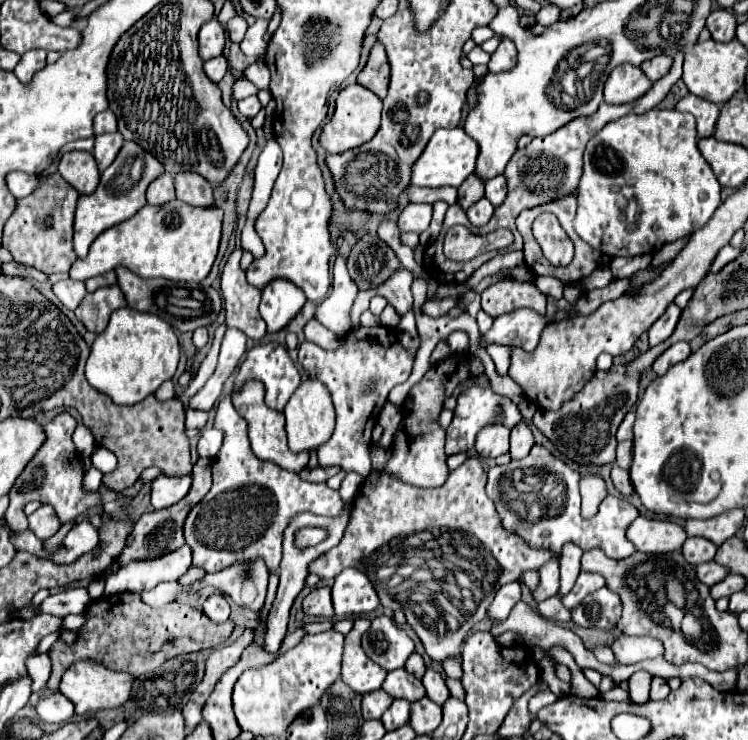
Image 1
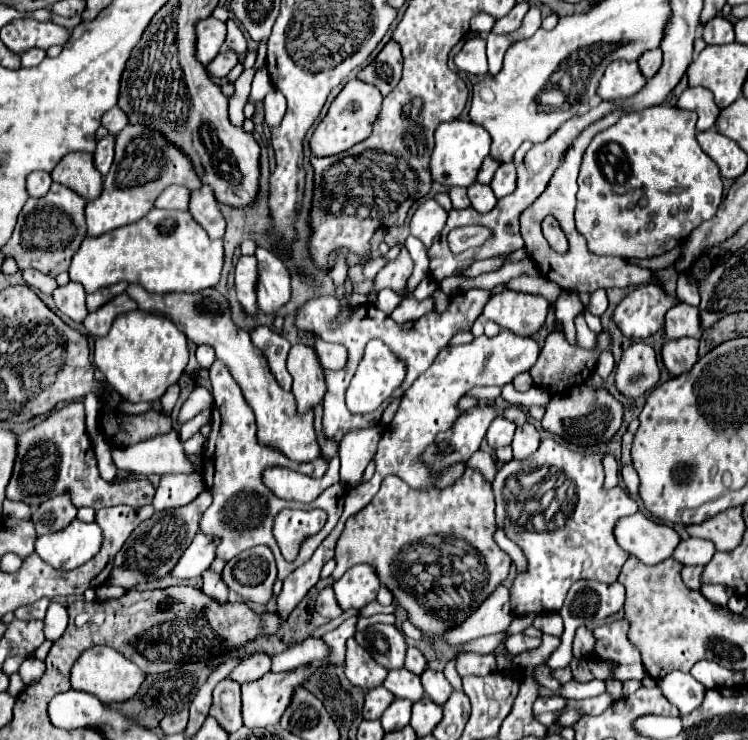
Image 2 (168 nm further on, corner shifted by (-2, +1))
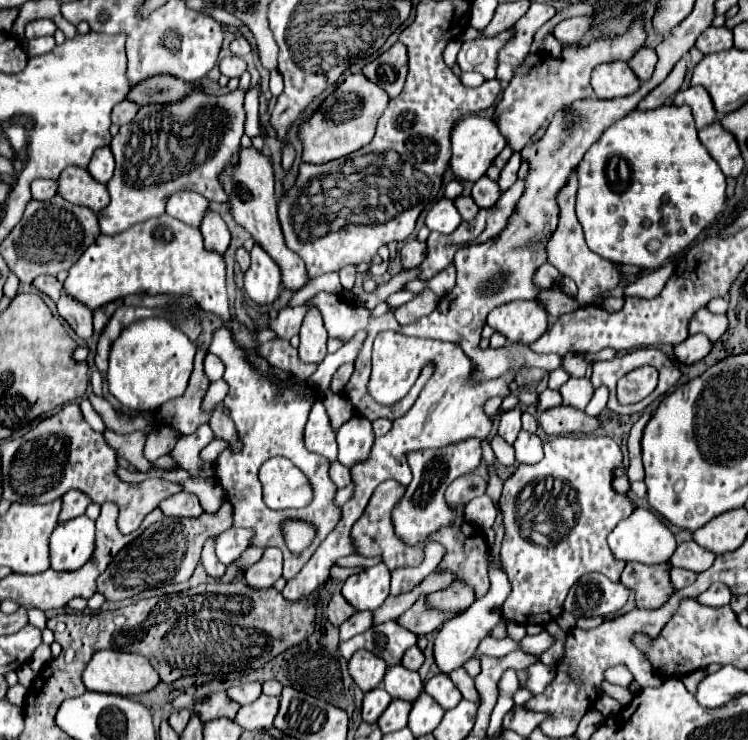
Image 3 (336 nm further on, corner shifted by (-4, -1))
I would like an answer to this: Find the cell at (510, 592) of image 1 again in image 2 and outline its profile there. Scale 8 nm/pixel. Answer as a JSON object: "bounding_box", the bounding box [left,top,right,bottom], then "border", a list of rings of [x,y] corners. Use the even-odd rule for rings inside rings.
{"bounding_box":[443,586,515,646],"border":[[[499,586],[461,626],[455,626],[447,636],[443,636],[449,644],[457,646],[469,642],[473,638],[489,636],[507,630],[511,620],[515,618],[511,610],[511,596],[505,586]]]}

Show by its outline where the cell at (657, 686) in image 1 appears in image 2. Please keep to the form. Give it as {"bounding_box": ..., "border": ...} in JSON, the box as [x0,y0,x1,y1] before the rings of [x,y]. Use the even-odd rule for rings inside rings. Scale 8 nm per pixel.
{"bounding_box":[657,672,705,714],"border":[[[671,672],[657,680],[657,686],[663,690],[663,696],[679,708],[681,714],[689,714],[697,704],[701,704],[705,686],[699,684],[691,674]]]}

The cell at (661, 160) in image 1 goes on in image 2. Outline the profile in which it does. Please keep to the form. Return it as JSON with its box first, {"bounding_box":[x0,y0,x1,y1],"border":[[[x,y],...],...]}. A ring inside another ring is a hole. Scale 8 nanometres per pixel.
{"bounding_box":[575,106,723,258],"border":[[[651,106],[645,108],[641,112],[633,112],[633,114],[623,114],[621,120],[615,126],[609,126],[607,130],[599,132],[589,148],[583,154],[583,164],[581,164],[581,172],[579,172],[579,192],[577,192],[577,208],[575,208],[575,220],[577,220],[577,230],[587,238],[589,250],[593,254],[607,254],[607,256],[619,256],[619,258],[651,258],[651,256],[659,256],[665,254],[669,250],[673,250],[675,246],[679,246],[701,222],[711,220],[721,204],[721,196],[723,196],[723,182],[717,170],[717,164],[701,150],[697,138],[695,138],[695,122],[697,122],[697,114],[695,112],[687,112],[687,110],[679,110],[675,106]]]}

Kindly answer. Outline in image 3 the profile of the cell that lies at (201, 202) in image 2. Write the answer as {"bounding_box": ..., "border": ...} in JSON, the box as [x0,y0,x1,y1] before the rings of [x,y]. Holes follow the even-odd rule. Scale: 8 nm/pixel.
{"bounding_box":[201,212,231,254],"border":[[[207,212],[207,216],[203,218],[201,224],[201,234],[205,238],[205,248],[217,254],[225,254],[225,250],[229,248],[231,242],[231,234],[227,230],[227,224],[223,222],[223,218],[215,212]]]}

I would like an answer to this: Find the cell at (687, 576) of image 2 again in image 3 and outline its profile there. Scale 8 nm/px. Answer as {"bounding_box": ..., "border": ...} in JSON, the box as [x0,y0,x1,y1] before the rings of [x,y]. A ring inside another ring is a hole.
{"bounding_box":[669,568,697,588],"border":[[[671,568],[669,578],[671,578],[671,584],[673,584],[675,588],[685,588],[685,586],[689,586],[691,582],[695,582],[697,574],[691,572],[691,570],[685,570],[685,568]]]}

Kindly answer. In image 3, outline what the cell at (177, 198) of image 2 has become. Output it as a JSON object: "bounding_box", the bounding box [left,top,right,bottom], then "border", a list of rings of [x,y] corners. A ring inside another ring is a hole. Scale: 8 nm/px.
{"bounding_box":[167,192,209,228],"border":[[[179,192],[167,200],[167,214],[193,228],[201,226],[207,210],[209,200],[197,192]]]}

